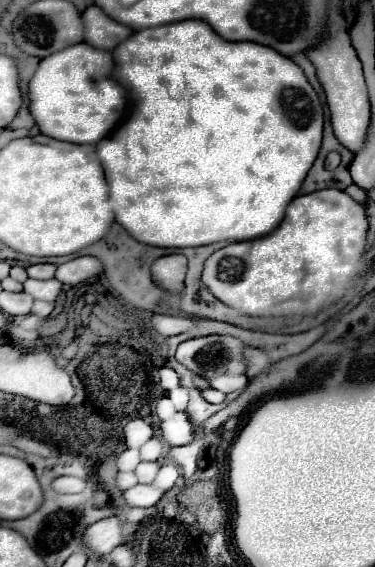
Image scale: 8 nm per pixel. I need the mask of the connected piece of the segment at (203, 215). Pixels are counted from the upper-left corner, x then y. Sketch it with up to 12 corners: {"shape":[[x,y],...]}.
{"shape":[[195,18],[113,50],[97,144],[163,248],[271,234],[323,140],[303,70]]}

